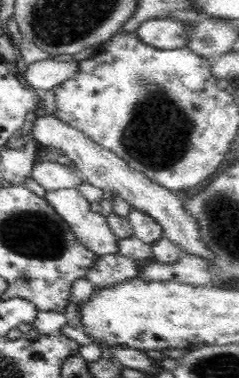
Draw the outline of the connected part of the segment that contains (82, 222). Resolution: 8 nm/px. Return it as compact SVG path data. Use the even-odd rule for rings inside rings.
M75 188L46 190L46 200L72 227L77 241L95 255L119 253L118 237L106 217L93 212L87 198Z

